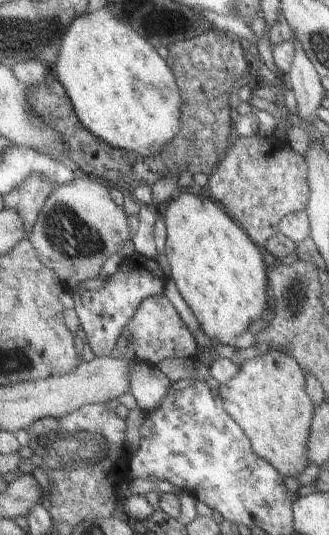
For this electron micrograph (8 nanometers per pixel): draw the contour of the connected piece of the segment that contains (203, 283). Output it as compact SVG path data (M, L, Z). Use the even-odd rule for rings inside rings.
M197 189L181 190L174 199L171 199L161 209L161 214L165 217L168 230L168 243L164 254L171 265L171 278L176 282L180 294L185 299L185 303L194 312L205 334L211 339L223 339L223 343L232 346L233 343L237 343L237 339L243 333L247 333L251 329L251 323L255 319L261 319L265 315L265 311L267 311L267 263L265 263L265 253L261 251L261 247L247 234L246 229L220 203L215 203L210 195L208 197L199 197L199 190Z

